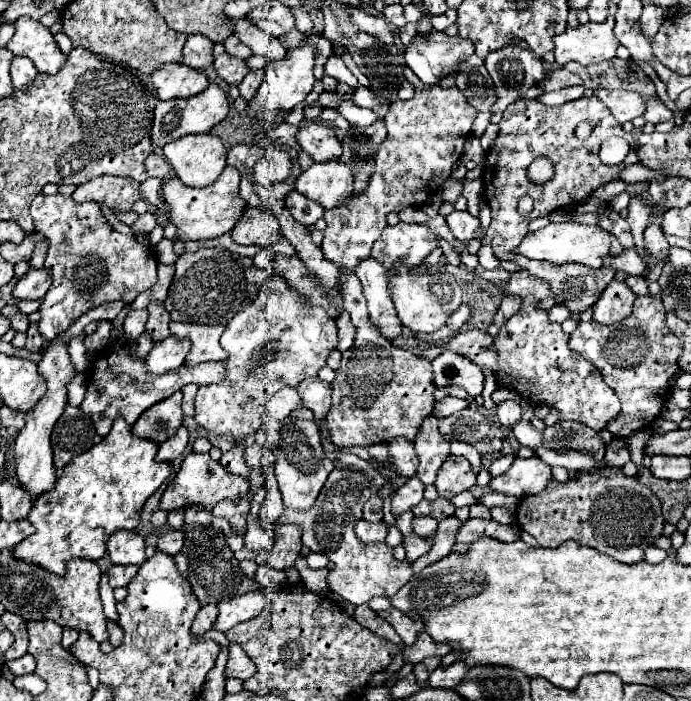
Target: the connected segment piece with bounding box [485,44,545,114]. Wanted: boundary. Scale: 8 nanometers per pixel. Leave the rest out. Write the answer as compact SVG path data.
M511 44L489 54L485 68L497 82L497 102L491 106L491 114L503 112L545 76L543 62L529 48Z

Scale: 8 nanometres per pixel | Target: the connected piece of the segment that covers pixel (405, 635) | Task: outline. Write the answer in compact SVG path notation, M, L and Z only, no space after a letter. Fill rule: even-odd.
M393 606L389 610L385 610L385 612L379 612L379 616L385 618L395 628L395 632L403 638L405 646L411 646L415 642L417 634L423 630L423 620L413 620L405 612L401 612L401 610L393 608Z

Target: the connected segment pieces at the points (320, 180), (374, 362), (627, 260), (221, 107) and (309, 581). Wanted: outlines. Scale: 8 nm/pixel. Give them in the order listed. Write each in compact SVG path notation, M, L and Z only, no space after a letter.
M341 160L325 162L325 166L313 164L309 170L301 172L295 190L319 202L325 210L331 210L349 202L353 194L353 174Z
M339 274L339 282L341 282L341 294L345 294L345 310L349 312L351 322L357 328L357 334L355 334L353 348L343 352L341 366L331 384L333 400L331 400L331 410L327 414L327 426L329 426L331 440L337 448L341 448L341 446L369 448L373 444L391 442L397 436L415 440L415 434L417 434L423 418L431 414L433 404L435 404L435 398L433 398L435 382L433 382L431 362L419 358L417 354L413 354L409 350L393 346L389 340L385 340L385 338L381 338L381 334L377 334L377 328L369 322L363 288L355 274L353 274L353 278L341 278L341 274Z
M635 246L623 250L619 256L607 256L603 260L605 266L611 266L613 270L623 270L627 274L643 274L645 272L645 262L643 258L637 254Z
M209 84L209 88L197 96L191 98L181 98L181 100L167 100L167 102L157 102L155 106L155 118L153 118L153 130L151 130L151 142L155 146L165 146L177 138L189 136L189 134L207 134L213 126L225 120L229 112L229 102L225 92L217 84Z
M299 558L297 560L297 570L299 570L299 574L301 574L301 578L303 578L303 582L305 582L305 586L309 588L309 590L313 590L313 592L317 592L317 594L321 594L321 592L327 592L327 568L319 568L319 570L315 570L315 568L311 568L309 564L307 564L307 560L303 558Z

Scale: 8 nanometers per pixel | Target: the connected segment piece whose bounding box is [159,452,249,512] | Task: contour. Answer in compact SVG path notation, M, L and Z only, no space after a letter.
M189 452L189 454L183 458L177 476L169 482L167 490L163 492L159 508L165 510L165 512L171 512L171 510L175 510L175 508L183 508L183 506L191 506L191 504L201 504L201 506L205 506L207 510L211 510L219 500L227 500L227 498L235 500L237 496L247 496L247 492L249 492L249 482L247 482L247 478L229 474L229 472L221 466L221 462L211 460L211 456L209 456L207 452L205 452L205 454Z

